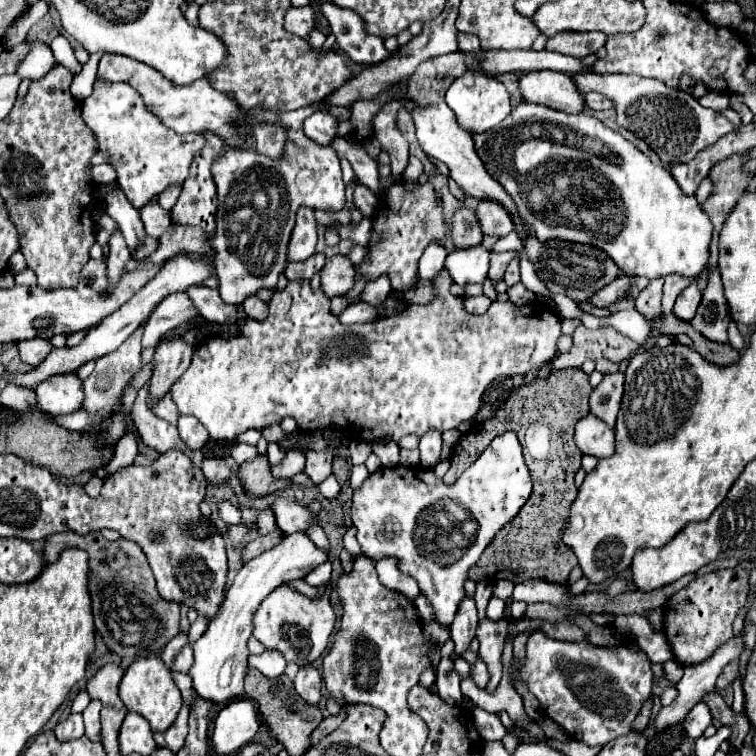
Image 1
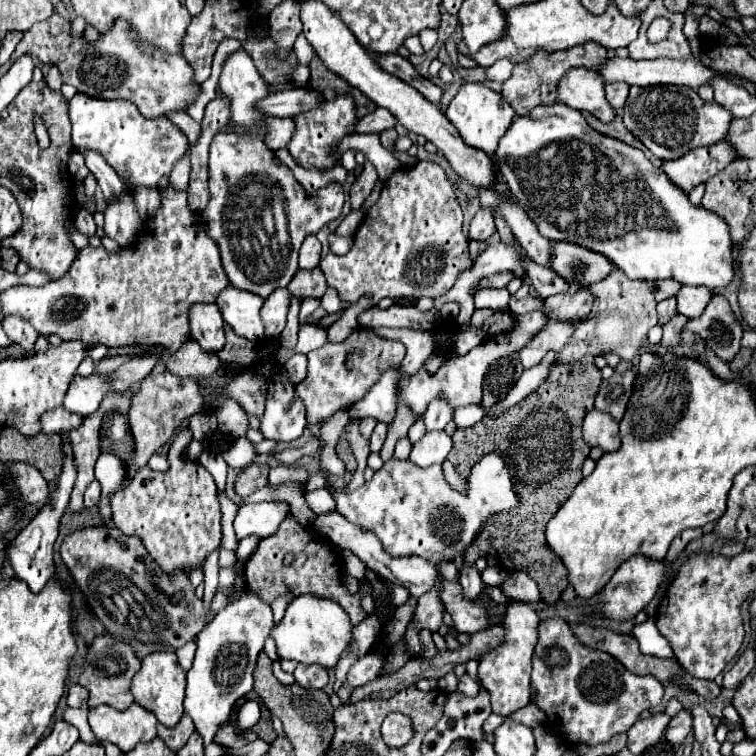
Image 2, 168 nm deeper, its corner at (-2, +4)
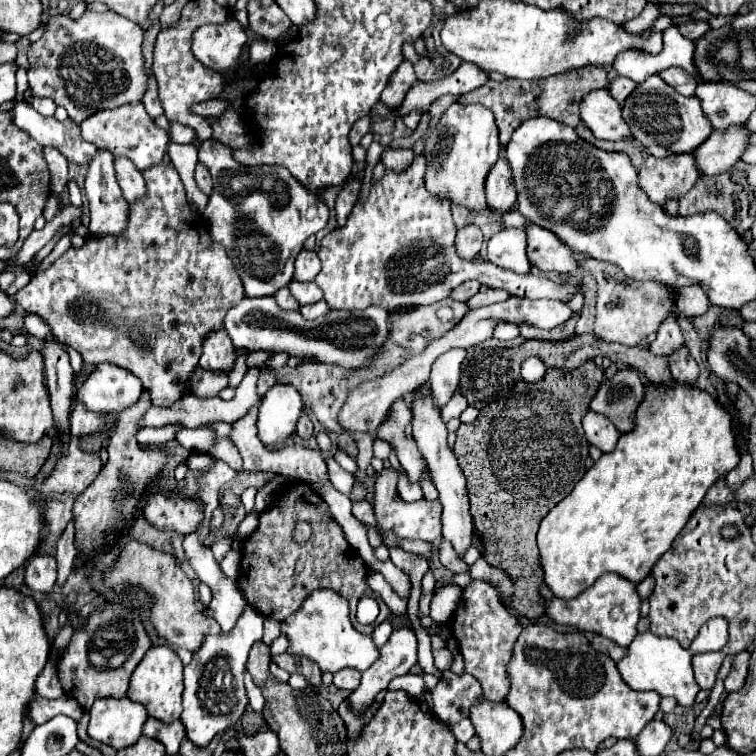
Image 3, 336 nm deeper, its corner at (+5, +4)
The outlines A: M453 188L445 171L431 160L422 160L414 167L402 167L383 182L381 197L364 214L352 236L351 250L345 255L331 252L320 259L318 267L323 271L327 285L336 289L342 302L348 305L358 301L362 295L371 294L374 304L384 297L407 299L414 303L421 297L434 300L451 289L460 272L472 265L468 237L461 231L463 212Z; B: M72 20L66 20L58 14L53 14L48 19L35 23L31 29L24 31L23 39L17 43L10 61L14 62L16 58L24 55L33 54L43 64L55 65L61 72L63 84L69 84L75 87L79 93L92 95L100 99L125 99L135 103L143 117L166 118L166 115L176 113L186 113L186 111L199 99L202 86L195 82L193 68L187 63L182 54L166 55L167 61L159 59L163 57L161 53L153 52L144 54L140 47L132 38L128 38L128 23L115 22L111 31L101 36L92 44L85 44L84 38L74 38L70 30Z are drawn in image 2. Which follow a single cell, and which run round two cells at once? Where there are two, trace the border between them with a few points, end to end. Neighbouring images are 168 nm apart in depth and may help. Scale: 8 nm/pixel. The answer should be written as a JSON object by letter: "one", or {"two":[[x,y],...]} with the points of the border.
{"A":"one","B":"one"}

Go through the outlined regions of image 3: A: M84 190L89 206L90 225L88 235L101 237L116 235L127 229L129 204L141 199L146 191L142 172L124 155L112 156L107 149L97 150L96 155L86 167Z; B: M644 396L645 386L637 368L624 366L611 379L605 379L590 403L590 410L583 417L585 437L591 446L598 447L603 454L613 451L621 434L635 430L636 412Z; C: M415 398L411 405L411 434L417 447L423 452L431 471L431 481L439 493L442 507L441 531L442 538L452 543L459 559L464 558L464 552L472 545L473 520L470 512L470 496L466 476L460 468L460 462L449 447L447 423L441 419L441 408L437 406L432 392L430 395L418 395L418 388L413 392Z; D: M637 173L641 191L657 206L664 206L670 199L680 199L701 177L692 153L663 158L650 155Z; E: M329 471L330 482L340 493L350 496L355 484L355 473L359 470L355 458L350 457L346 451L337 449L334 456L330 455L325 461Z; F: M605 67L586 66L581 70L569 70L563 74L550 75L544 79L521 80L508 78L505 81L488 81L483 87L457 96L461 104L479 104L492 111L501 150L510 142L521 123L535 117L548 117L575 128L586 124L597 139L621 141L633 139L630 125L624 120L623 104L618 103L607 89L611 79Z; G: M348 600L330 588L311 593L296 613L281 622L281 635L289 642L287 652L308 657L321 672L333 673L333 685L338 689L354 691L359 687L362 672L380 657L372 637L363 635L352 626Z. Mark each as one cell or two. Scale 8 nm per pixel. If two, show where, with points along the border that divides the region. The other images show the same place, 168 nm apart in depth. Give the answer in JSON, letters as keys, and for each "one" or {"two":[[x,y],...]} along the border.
{"A":{"two":[[113,156],[112,169],[115,180],[123,198],[128,204]]},"B":{"two":[[590,410],[603,414],[621,433]]},"C":"one","D":"one","E":{"two":[[334,456],[343,467],[353,476]]},"F":{"two":[[606,88],[592,90],[579,102],[579,115],[583,123]]},"G":{"two":[[333,674],[337,670],[347,667],[355,669],[360,674]]}}

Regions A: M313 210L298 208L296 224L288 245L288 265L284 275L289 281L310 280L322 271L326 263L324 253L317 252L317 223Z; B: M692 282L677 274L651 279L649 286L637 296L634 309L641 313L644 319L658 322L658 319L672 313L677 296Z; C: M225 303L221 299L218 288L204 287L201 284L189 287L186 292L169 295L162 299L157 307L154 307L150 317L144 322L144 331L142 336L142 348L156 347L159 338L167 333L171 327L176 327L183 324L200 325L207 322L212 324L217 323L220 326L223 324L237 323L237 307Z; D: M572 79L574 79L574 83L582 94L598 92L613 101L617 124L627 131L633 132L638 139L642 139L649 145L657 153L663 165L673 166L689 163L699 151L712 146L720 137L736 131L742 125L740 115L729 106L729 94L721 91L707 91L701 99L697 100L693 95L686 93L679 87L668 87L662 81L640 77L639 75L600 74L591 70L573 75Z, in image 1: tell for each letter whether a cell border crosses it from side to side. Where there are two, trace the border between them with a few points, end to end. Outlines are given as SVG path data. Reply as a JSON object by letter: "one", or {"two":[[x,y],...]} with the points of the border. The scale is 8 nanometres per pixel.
{"A":{"two":[[315,253],[304,260],[288,262]]},"B":{"two":[[664,278],[661,288],[661,307],[665,314]]},"C":{"two":[[186,292],[195,307],[206,322]]},"D":{"two":[[699,100],[703,106],[717,110],[729,107]]}}

